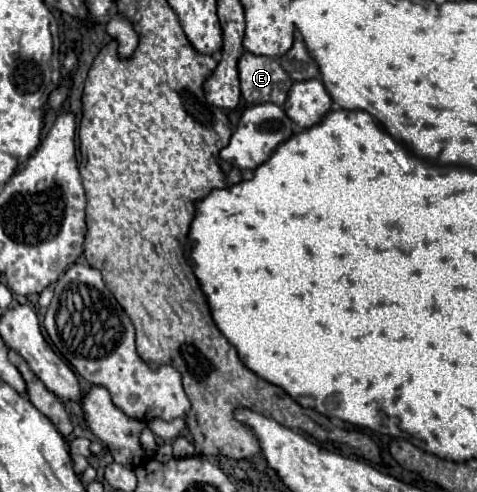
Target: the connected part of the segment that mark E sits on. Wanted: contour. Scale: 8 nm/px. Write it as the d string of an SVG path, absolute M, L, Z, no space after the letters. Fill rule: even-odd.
M244 52L238 60L238 78L242 98L248 104L274 102L278 106L284 106L288 90L292 86L292 78L288 78L278 60L250 52Z

